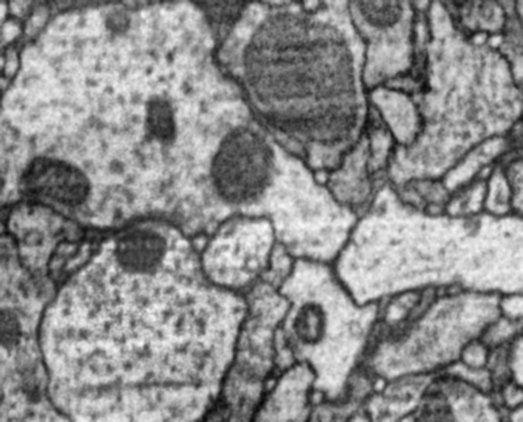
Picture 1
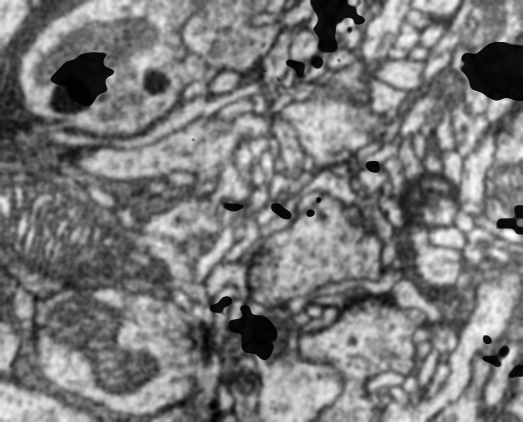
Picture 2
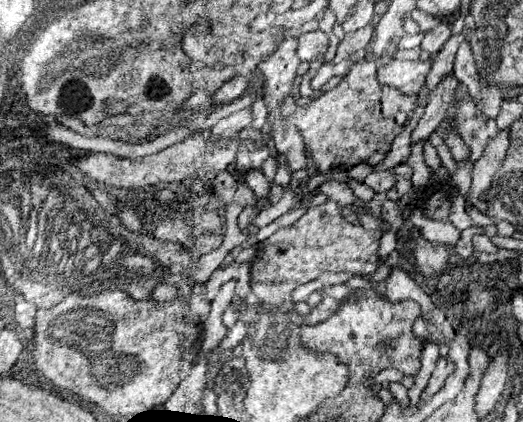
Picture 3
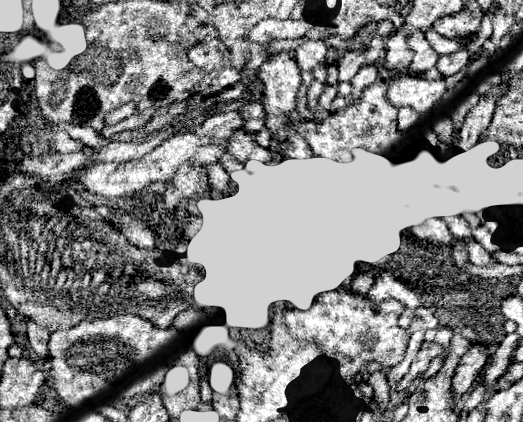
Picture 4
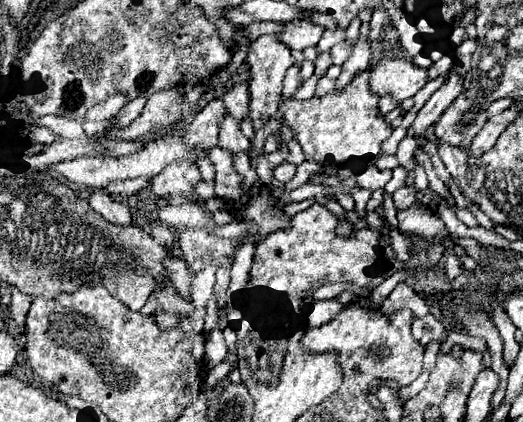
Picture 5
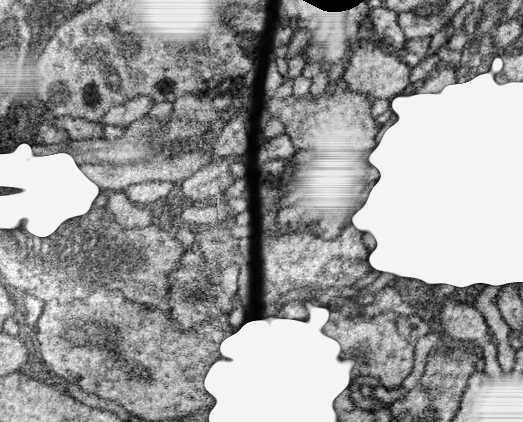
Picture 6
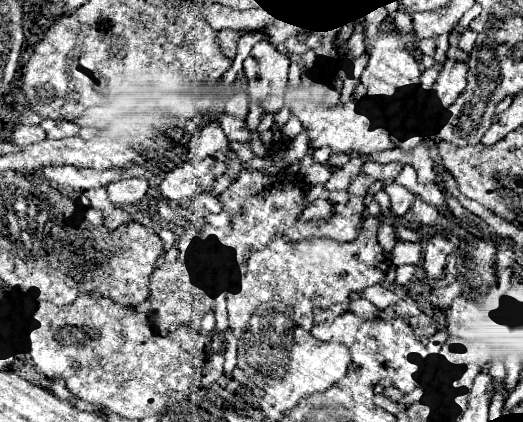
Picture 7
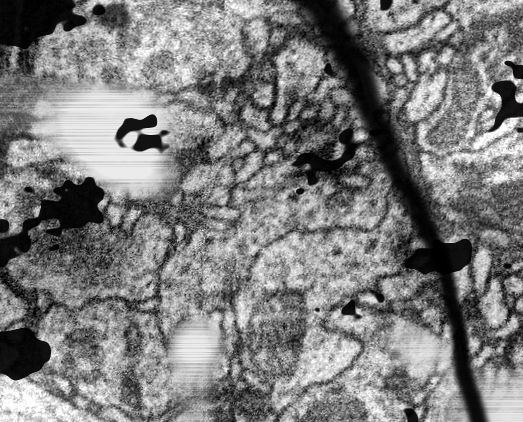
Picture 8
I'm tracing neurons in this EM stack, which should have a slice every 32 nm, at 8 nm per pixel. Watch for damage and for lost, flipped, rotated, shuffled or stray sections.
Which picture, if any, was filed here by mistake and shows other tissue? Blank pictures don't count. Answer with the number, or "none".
1

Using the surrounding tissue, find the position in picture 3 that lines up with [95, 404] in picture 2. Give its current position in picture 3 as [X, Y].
[91, 403]

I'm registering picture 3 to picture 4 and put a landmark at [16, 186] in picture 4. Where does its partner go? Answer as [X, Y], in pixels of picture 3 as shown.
[4, 168]

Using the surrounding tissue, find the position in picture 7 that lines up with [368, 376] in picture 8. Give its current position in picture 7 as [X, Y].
[359, 386]

